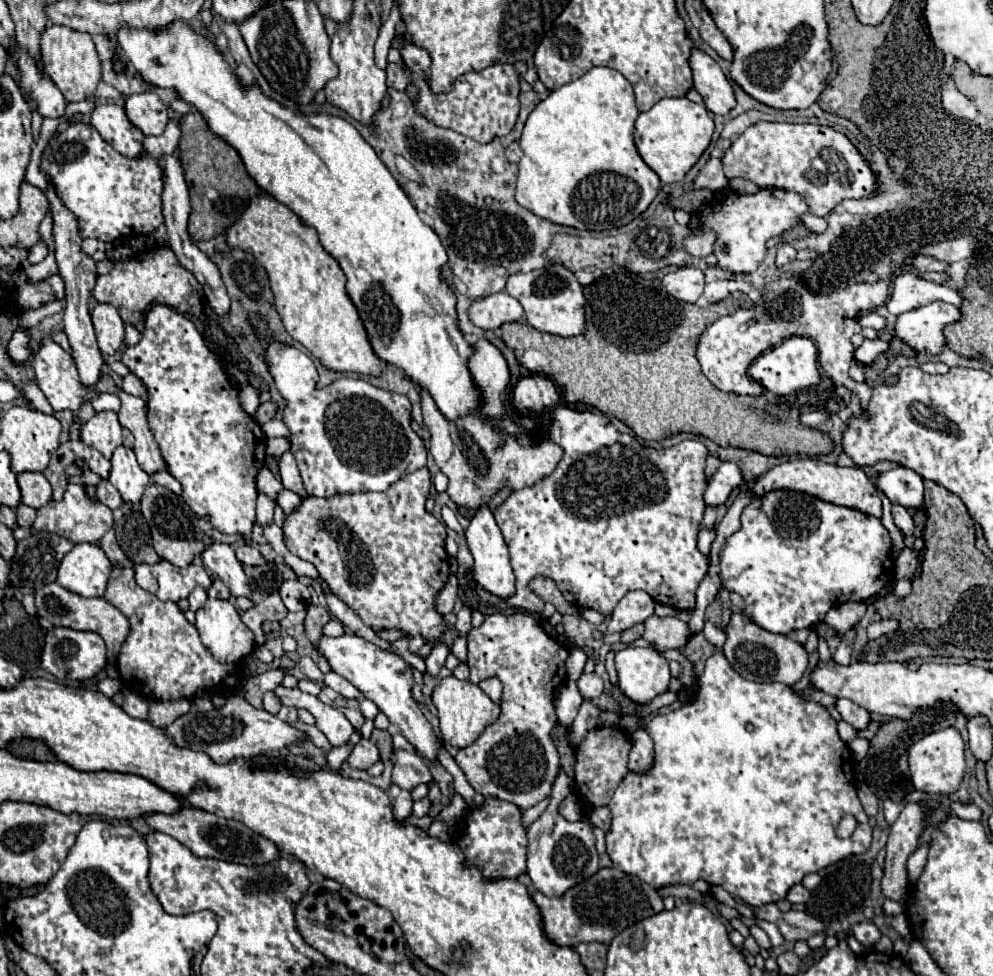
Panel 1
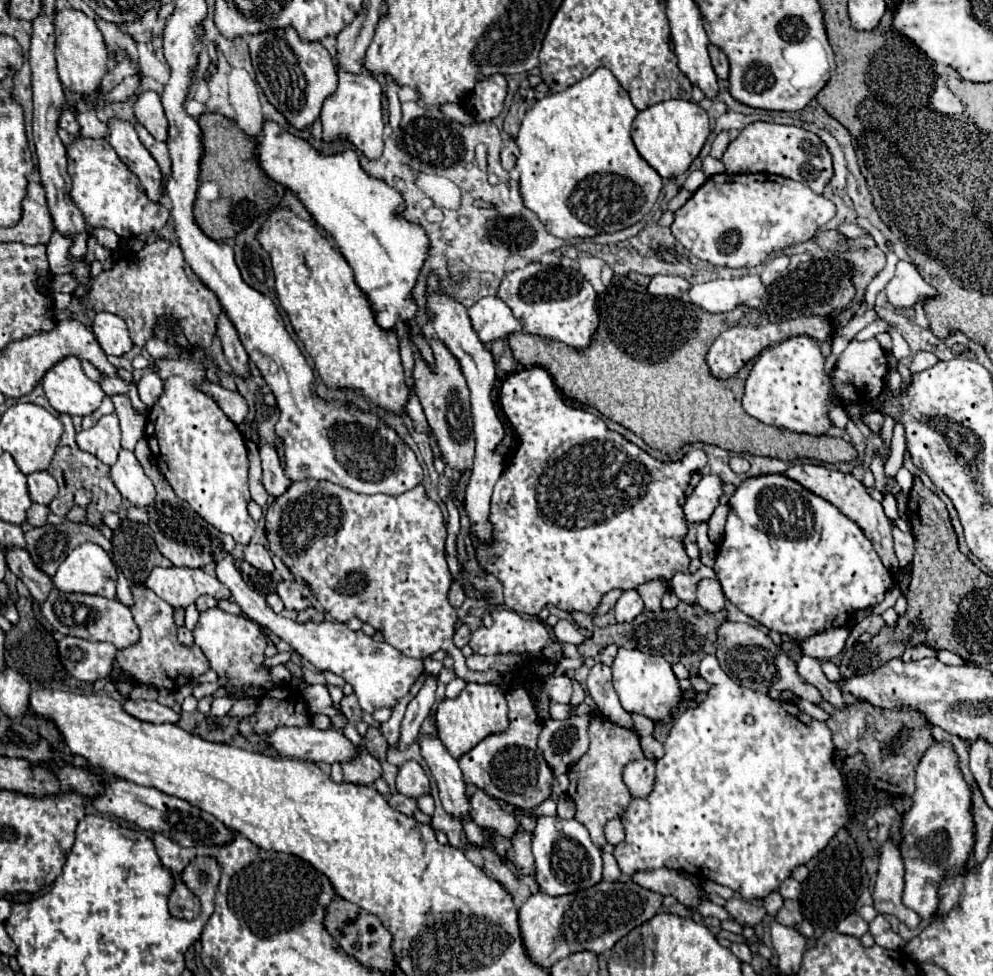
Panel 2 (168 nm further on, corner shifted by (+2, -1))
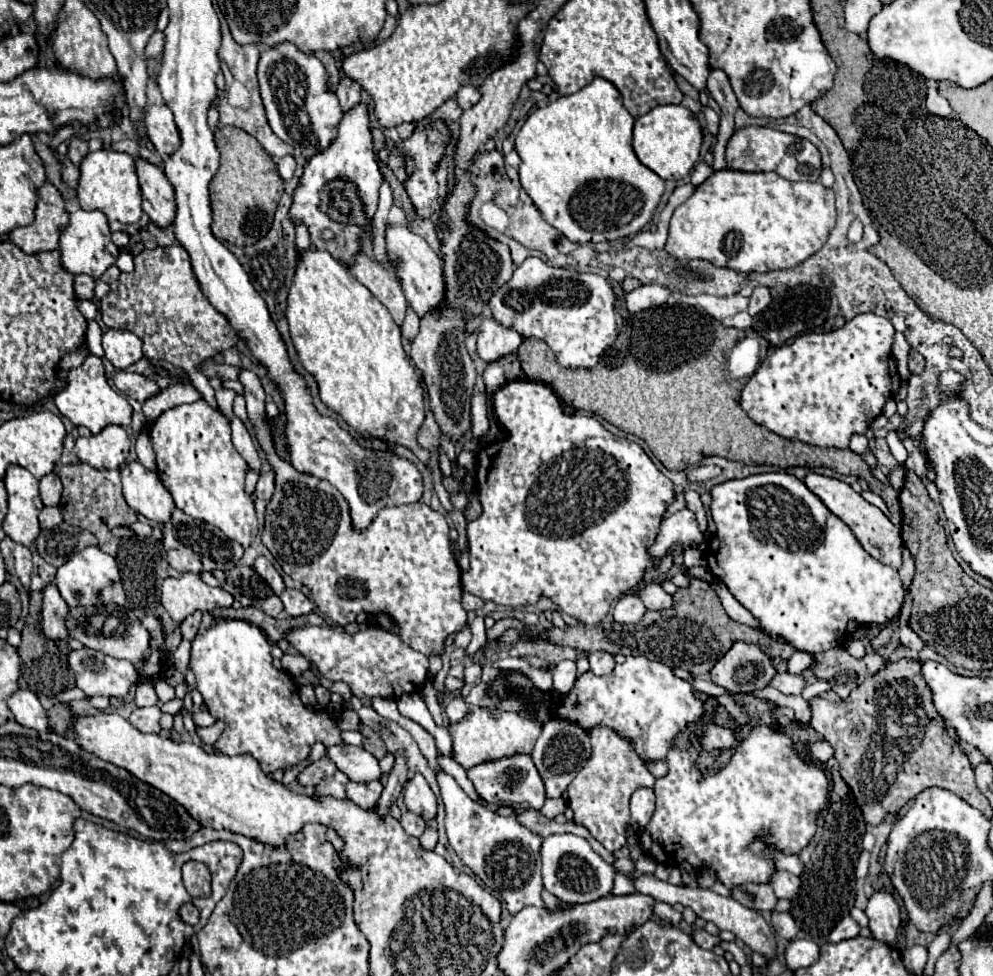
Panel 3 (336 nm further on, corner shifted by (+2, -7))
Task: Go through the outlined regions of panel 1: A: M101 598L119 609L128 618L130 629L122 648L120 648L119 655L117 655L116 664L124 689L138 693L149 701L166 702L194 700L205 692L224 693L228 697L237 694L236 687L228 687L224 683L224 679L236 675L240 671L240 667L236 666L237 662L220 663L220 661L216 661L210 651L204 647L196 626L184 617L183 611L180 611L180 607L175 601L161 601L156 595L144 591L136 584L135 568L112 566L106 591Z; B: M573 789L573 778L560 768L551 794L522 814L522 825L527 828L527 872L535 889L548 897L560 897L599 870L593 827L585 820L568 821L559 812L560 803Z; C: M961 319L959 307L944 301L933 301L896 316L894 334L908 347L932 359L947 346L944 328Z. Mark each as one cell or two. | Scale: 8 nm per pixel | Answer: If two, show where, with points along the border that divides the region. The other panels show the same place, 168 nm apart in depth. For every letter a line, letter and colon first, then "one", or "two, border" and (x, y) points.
A: one
B: two, border (550, 795), (549, 803), (545, 809), (527, 828)
C: one

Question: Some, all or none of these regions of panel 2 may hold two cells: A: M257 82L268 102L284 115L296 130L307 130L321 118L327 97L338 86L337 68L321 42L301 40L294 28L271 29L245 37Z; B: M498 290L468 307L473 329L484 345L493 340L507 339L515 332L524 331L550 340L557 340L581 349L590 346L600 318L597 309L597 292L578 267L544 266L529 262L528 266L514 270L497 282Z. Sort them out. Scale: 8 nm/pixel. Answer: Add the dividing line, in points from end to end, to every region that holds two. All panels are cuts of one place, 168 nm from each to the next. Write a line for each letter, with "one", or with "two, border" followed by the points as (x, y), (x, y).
A: one
B: two, border (492, 293), (513, 313), (521, 323), (523, 330)

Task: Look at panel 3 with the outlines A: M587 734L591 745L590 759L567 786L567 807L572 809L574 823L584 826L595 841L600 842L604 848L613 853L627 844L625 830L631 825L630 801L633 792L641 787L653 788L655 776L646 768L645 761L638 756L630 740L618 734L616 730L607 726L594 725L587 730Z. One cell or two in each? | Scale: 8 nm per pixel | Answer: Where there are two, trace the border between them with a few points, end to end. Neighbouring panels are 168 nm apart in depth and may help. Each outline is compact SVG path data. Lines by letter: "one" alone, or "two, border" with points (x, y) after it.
A: one

